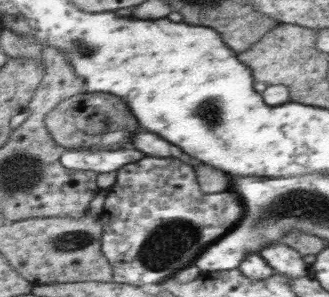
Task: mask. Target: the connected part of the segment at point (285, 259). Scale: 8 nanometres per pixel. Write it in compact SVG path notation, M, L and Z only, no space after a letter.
M279 241L269 244L269 246L263 246L258 255L276 274L295 279L310 273L310 266L305 264L301 259L302 256L293 248L289 248Z

